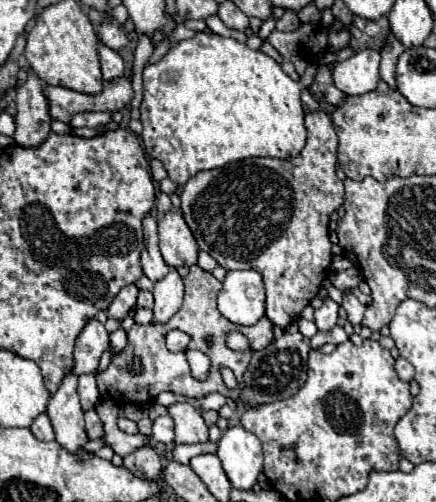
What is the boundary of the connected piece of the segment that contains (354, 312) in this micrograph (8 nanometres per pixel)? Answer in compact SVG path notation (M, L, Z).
M346 291L346 293L342 295L342 307L344 307L344 311L348 313L348 321L350 321L352 325L360 325L366 307L358 301L358 297L356 297L352 291Z

